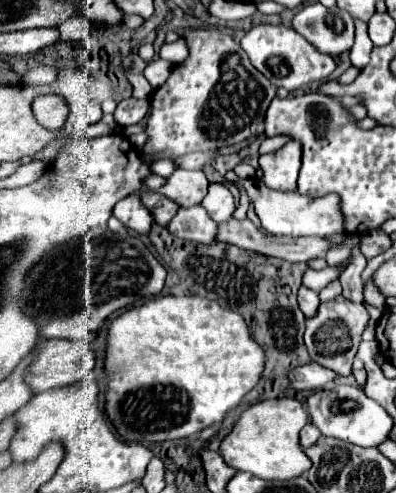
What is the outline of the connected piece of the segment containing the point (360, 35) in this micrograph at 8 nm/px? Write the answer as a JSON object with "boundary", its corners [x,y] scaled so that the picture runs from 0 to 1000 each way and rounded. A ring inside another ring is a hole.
{"boundary":[[[896,39],[896,85],[884,101],[884,122],[891,134],[914,140],[934,124],[934,108],[944,89],[927,67],[927,47]]]}

